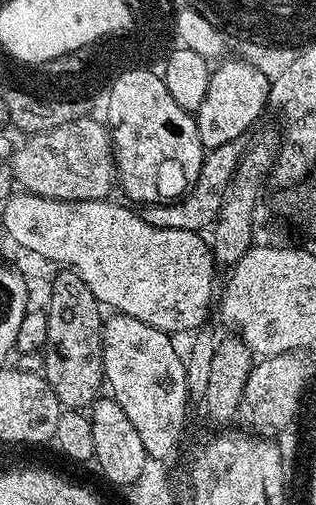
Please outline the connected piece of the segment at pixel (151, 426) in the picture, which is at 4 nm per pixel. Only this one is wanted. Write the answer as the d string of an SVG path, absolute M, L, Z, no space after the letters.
M114 313L110 317L101 328L104 381L113 390L112 399L123 407L138 431L146 455L169 462L181 438L191 396L186 361L184 364L168 333L129 315Z

